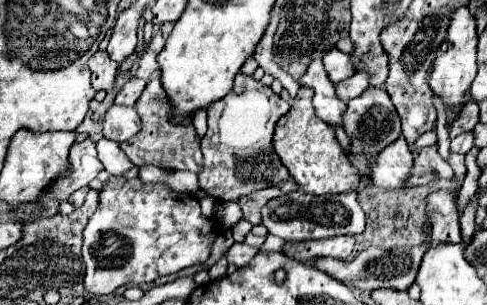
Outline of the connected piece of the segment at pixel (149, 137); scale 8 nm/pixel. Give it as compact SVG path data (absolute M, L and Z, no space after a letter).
M157 75L147 83L139 103L135 103L135 111L141 117L141 131L129 141L121 143L121 149L125 151L125 155L133 165L137 167L155 165L169 171L175 171L175 169L193 171L193 173L201 171L201 151L199 151L201 141L195 135L195 127L191 123L173 125L169 121L169 99Z

